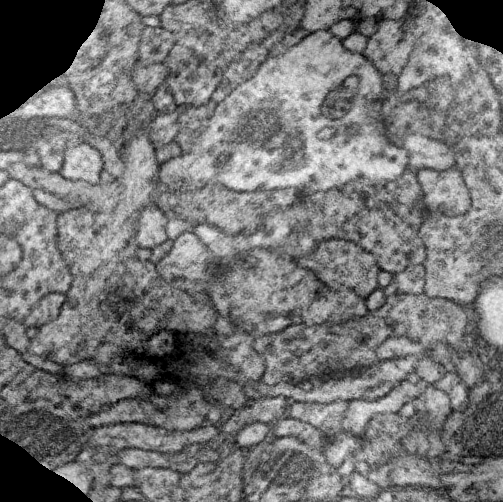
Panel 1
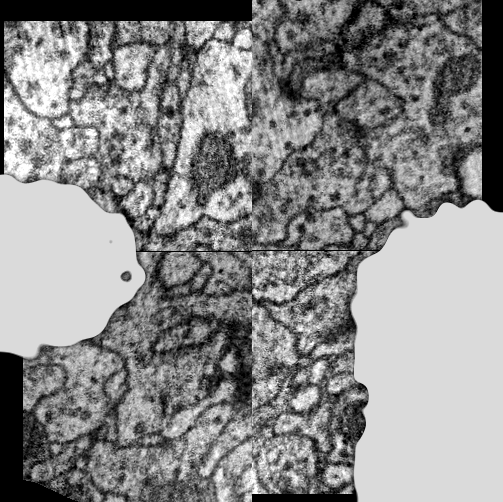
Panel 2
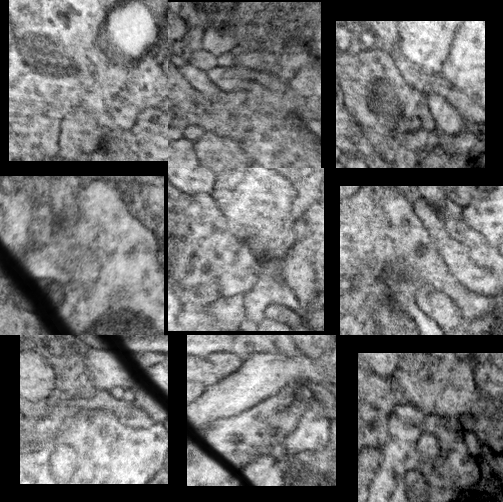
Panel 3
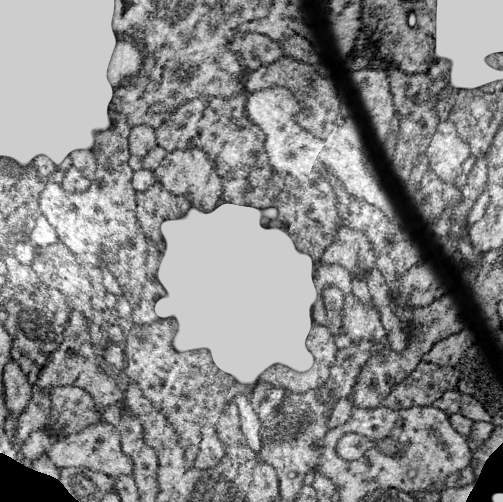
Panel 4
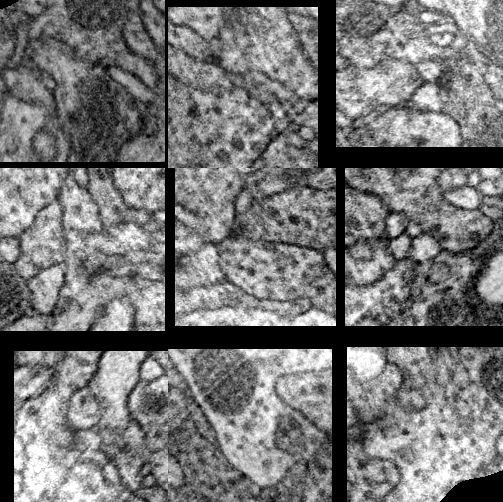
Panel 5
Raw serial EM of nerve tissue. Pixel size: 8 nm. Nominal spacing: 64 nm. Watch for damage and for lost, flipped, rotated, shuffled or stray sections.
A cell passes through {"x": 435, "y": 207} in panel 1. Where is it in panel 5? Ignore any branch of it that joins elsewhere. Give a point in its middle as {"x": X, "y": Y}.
{"x": 409, "y": 397}

